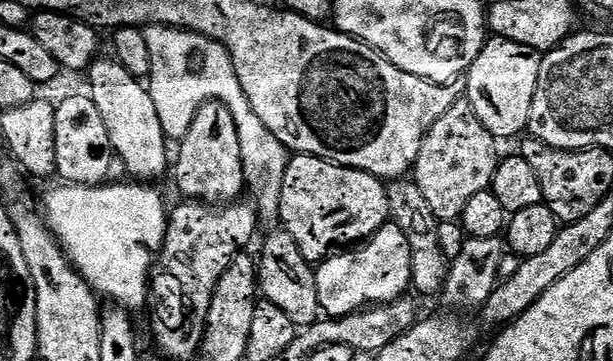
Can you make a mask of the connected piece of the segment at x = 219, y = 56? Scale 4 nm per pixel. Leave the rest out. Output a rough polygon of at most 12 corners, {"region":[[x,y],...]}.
{"region":[[144,31],[146,80],[169,140],[221,103],[265,224],[280,218],[288,148],[262,125],[221,43]]}

